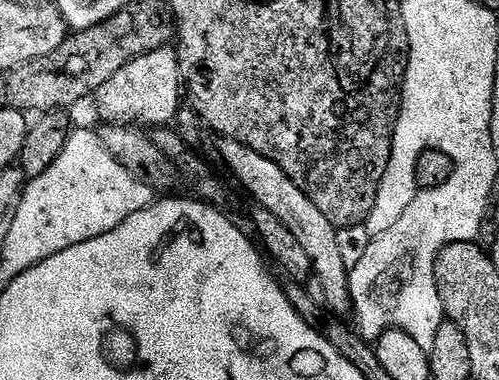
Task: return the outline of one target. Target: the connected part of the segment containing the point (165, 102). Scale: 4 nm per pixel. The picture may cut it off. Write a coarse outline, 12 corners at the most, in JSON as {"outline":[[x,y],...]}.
{"outline":[[168,45],[97,90],[102,123],[165,128],[183,105]]}

